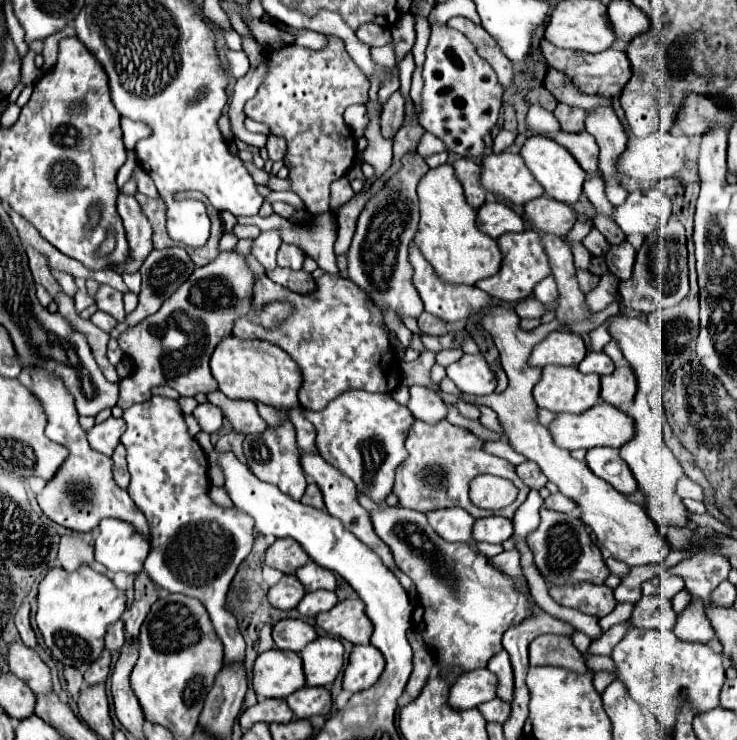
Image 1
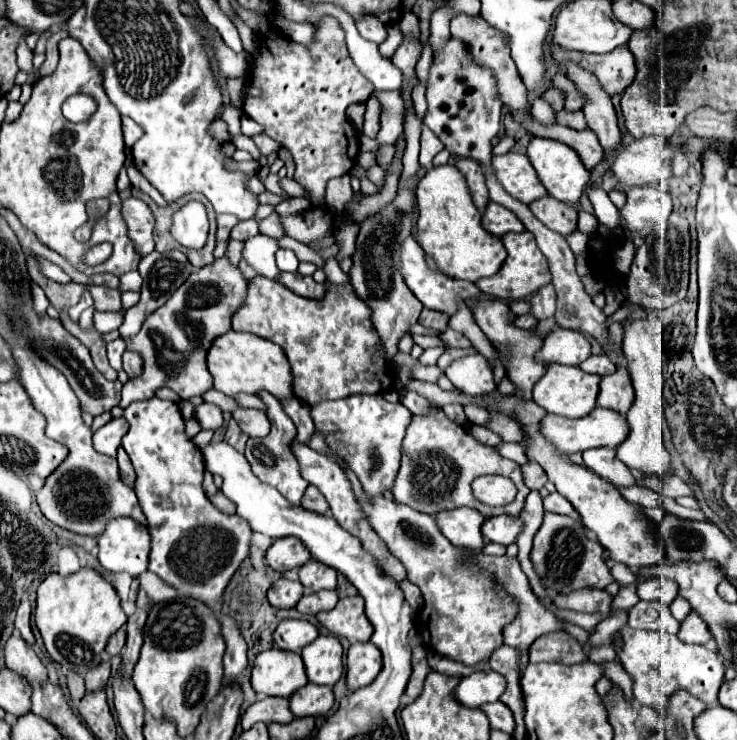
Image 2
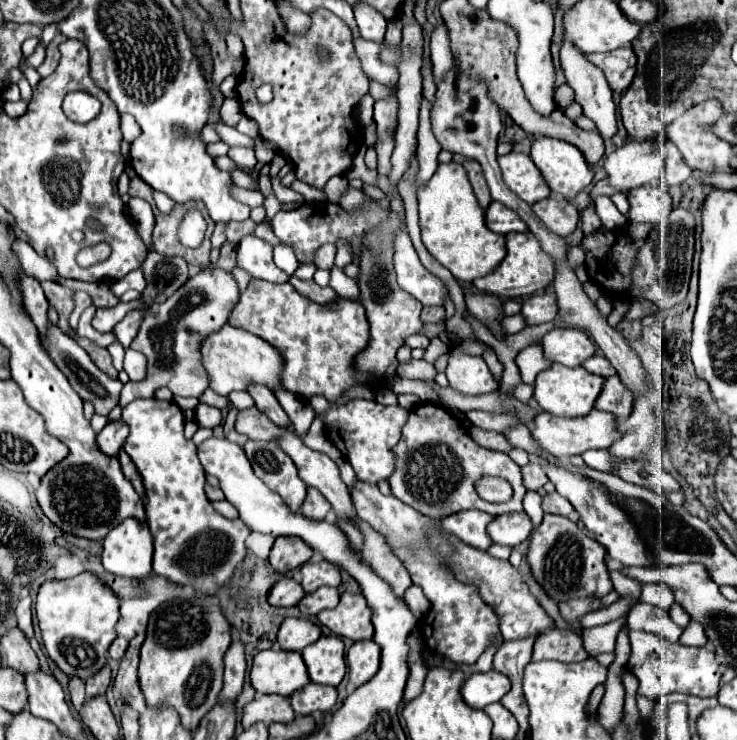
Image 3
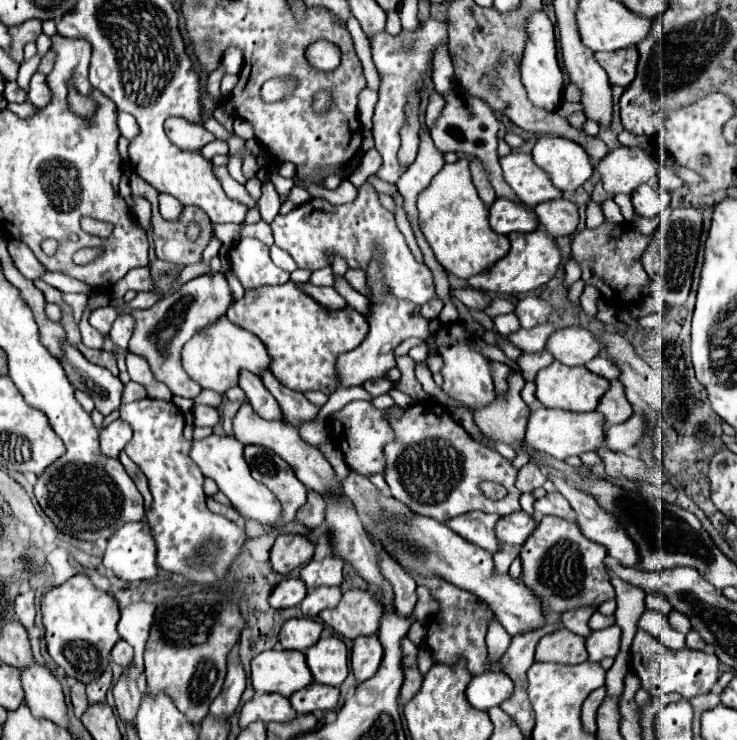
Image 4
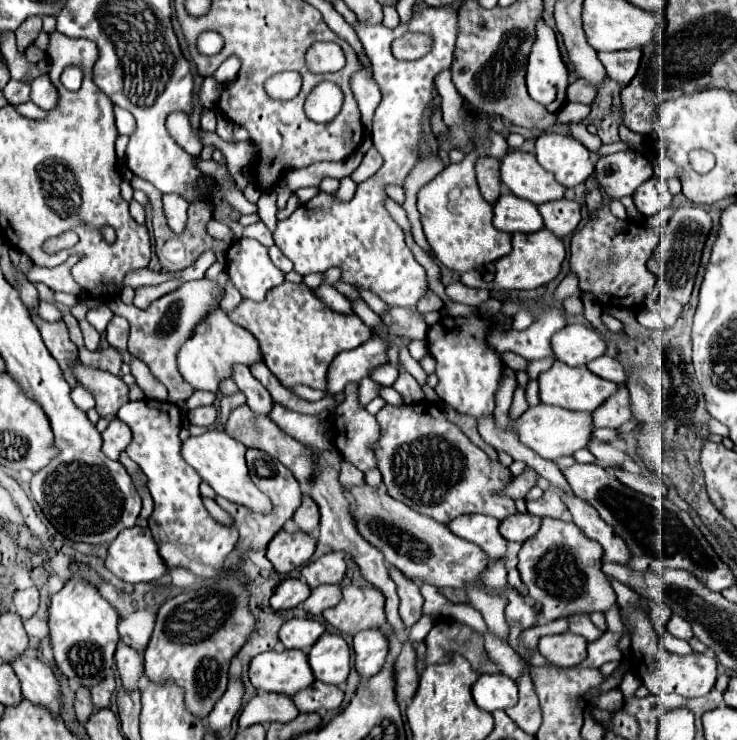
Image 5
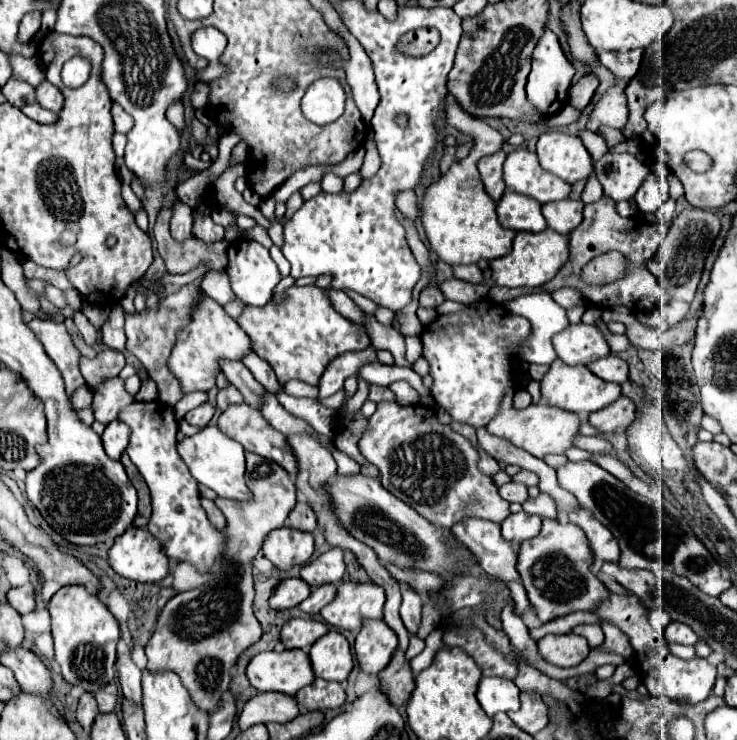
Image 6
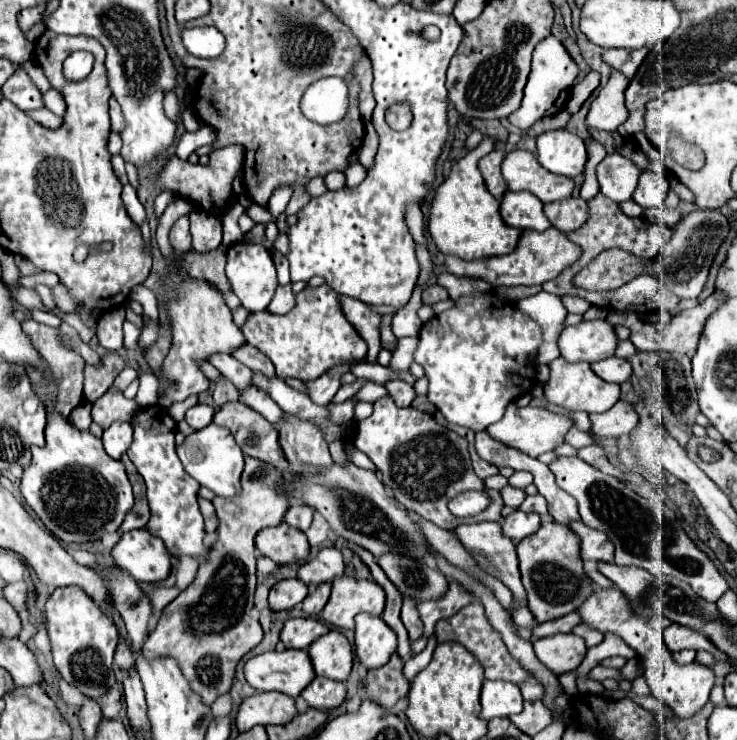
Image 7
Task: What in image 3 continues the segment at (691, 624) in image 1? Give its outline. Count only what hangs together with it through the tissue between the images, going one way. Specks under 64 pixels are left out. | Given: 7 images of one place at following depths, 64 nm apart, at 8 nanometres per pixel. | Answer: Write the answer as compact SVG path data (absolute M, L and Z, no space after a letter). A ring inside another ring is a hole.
M690 620L690 624L684 628L682 636L680 636L680 644L684 646L704 646L708 642L708 638L704 636L704 626L700 626L700 622Z

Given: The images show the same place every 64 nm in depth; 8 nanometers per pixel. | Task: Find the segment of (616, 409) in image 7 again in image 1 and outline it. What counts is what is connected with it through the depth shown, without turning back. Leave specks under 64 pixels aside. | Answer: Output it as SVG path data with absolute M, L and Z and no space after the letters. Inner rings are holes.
M620 366L610 376L602 378L602 400L606 400L612 406L622 406L624 402L634 400L636 394L636 374L632 368Z

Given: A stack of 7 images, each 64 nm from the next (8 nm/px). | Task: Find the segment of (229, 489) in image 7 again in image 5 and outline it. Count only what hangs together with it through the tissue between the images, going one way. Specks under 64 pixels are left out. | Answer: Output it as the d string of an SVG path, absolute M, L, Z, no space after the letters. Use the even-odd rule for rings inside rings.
M208 430L202 436L190 436L182 446L184 460L192 468L196 468L202 480L206 480L216 490L216 494L232 500L234 504L246 506L252 512L268 514L272 512L272 502L264 492L260 492L260 488L256 488L256 484L252 484L252 478L248 474L248 466L244 460L244 452L246 452L244 444L240 444L238 440L234 440L232 436L220 430Z

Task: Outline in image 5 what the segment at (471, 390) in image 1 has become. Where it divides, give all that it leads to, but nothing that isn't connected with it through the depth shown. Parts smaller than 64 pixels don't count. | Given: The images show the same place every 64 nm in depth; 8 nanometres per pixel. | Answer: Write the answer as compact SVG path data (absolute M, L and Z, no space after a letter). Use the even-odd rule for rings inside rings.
M446 316L428 330L428 350L438 362L436 376L440 378L440 382L436 386L436 394L460 414L470 414L474 418L482 418L494 412L496 406L494 392L498 388L502 370L500 354L486 344L488 326L490 322L486 316L468 316L468 318Z

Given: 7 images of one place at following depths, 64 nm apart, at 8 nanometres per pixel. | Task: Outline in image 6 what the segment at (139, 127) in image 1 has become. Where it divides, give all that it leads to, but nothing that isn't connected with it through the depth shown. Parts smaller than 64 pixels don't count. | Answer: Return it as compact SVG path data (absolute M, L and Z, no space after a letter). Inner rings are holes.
M116 102L112 104L112 116L114 116L116 132L126 134L126 132L132 128L132 124L134 124L132 116L128 116L128 112L124 112L124 108L120 108L120 104L116 104Z

